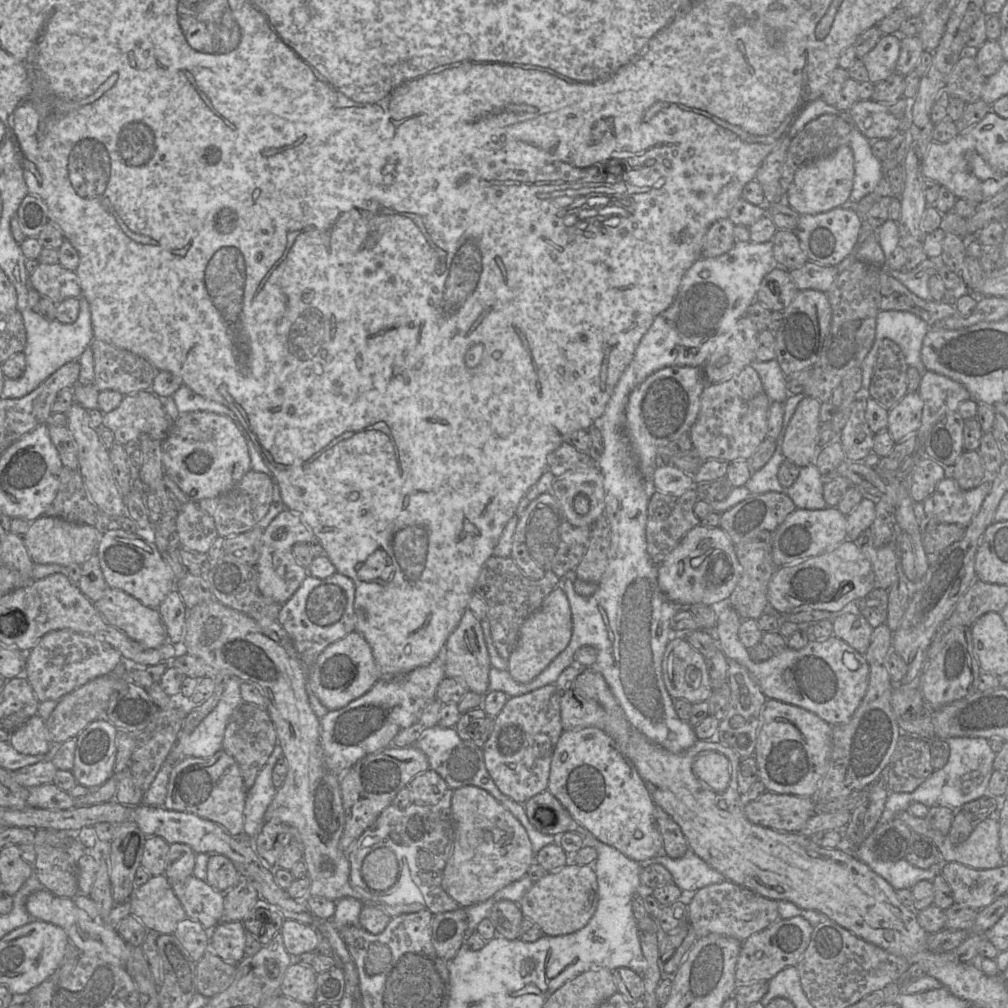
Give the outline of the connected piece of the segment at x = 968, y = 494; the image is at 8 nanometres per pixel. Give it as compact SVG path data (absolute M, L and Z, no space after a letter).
M949 474L923 502L925 516L934 514L939 523L960 524L966 527L980 510L990 490L991 476L976 488L964 490Z

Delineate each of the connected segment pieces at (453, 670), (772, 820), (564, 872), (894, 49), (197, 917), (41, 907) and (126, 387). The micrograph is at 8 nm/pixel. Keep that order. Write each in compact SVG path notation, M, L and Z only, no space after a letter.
M466 608L459 625L446 641L442 659L446 677L459 679L469 691L484 695L489 691L489 671L492 666L480 621Z
M766 791L755 801L745 804L743 809L747 819L755 825L778 832L799 833L806 821L814 815L814 802L809 797L776 794Z
M569 862L534 882L518 905L523 916L536 923L545 935L562 936L585 927L593 916L597 903L598 883L593 865Z
M882 34L876 46L861 58L868 71L868 80L874 85L896 73L901 36Z
M191 875L184 880L169 880L187 918L199 922L209 933L222 921L224 895L206 881Z
M46 889L31 894L26 901L26 910L34 920L49 922L61 927L82 954L95 956L114 965L125 966L129 958L129 944L118 932L107 926L101 919L92 919L78 908L73 899L55 896Z
M93 339L93 385L99 392L113 390L123 396L151 389L158 370L144 358L104 341Z

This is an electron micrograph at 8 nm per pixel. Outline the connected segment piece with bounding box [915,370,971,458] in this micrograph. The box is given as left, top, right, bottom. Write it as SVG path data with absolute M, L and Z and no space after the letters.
M926 370L922 374L920 385L917 391L923 400L921 425L919 430L915 433L918 435L919 443L919 448L915 452L915 454L918 454L919 458L920 456L924 456L922 448L923 441L927 438L928 434L930 433L934 425L947 413L958 411L960 403L970 399L971 396L968 390L960 383L944 375L929 370Z

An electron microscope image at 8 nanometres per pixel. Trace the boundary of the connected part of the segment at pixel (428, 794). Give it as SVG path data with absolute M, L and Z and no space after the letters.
M432 769L415 776L407 787L411 802L418 805L437 804L449 789L445 780Z

